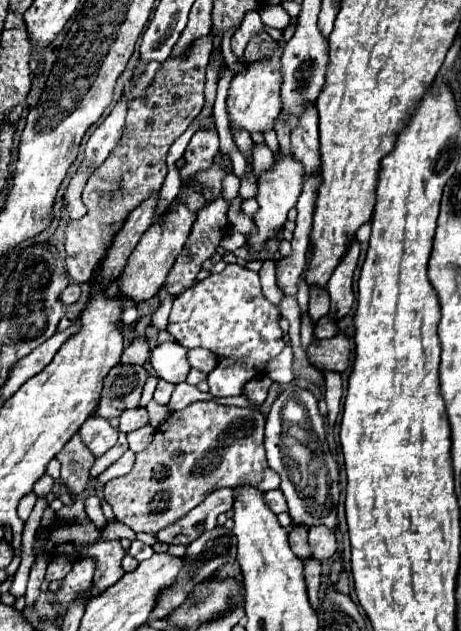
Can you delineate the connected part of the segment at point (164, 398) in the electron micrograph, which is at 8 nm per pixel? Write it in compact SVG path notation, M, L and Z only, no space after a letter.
M159 380L157 390L155 390L155 394L153 394L153 400L155 400L155 402L159 402L159 404L167 404L167 402L169 402L169 398L171 398L173 388L175 388L175 384L165 382L165 380Z

